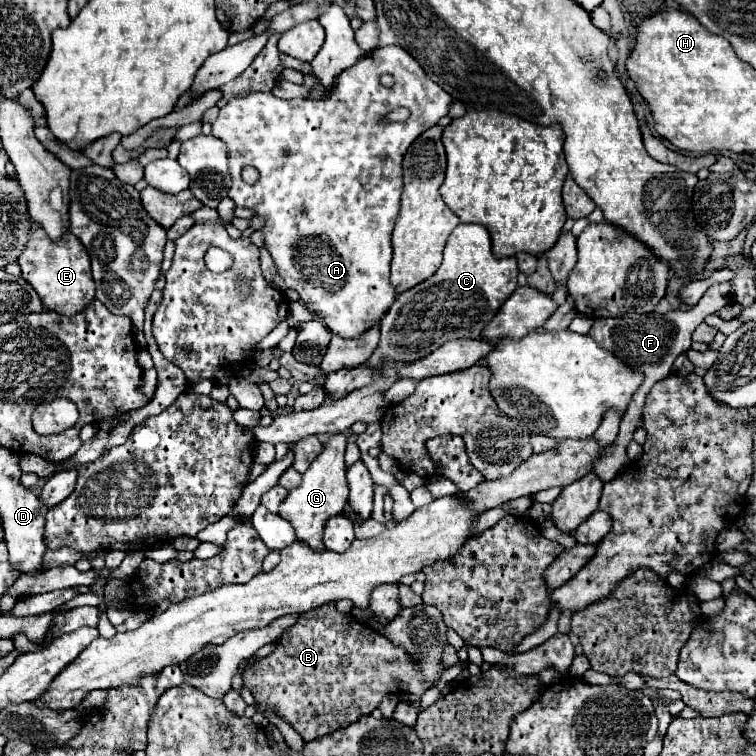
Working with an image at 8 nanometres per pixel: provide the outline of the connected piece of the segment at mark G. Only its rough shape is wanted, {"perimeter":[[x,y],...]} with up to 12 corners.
{"perimeter":[[345,434],[323,444],[279,506],[323,550],[323,524],[347,504]]}

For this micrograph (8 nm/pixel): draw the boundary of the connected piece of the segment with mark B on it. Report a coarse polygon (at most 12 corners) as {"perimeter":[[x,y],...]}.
{"perimeter":[[329,602],[243,682],[311,742],[387,694],[419,662]]}

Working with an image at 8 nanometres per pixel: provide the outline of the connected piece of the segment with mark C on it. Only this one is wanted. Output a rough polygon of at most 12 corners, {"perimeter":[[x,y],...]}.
{"perimeter":[[459,224],[439,270],[397,294],[369,358],[413,362],[479,338],[517,288],[481,224]]}

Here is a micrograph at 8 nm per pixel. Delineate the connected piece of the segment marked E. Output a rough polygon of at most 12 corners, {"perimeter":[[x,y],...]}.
{"perimeter":[[31,220],[21,276],[43,306],[75,316],[95,298],[79,238]]}

